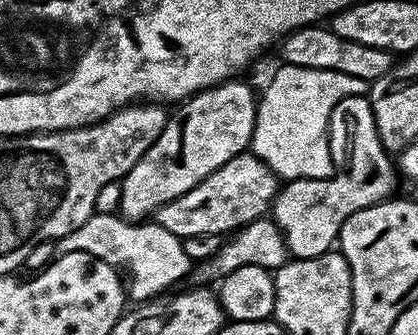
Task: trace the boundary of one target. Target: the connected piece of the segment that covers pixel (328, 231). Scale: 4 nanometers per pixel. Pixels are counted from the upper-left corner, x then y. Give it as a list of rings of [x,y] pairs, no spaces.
[[[367,96],[347,97],[342,99],[342,103],[338,103],[338,107],[334,107],[328,124],[328,142],[332,152],[332,176],[326,179],[289,181],[272,201],[270,216],[284,232],[284,242],[288,245],[289,254],[296,259],[314,259],[329,252],[337,244],[342,223],[350,219],[354,211],[362,211],[362,207],[374,207],[379,201],[387,201],[395,194],[392,192],[396,189],[396,177],[398,181],[398,165],[376,133],[372,103]]]

